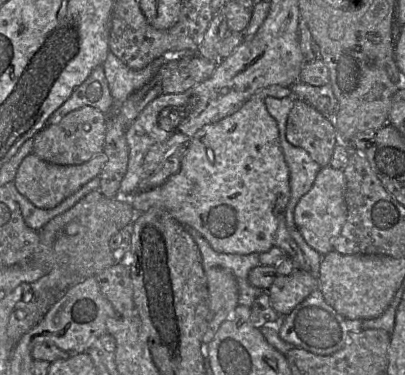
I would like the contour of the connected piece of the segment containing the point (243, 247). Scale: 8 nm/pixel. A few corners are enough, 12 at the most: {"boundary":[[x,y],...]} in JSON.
{"boundary":[[257,91],[199,129],[180,170],[138,191],[217,252],[275,245],[291,196]]}

